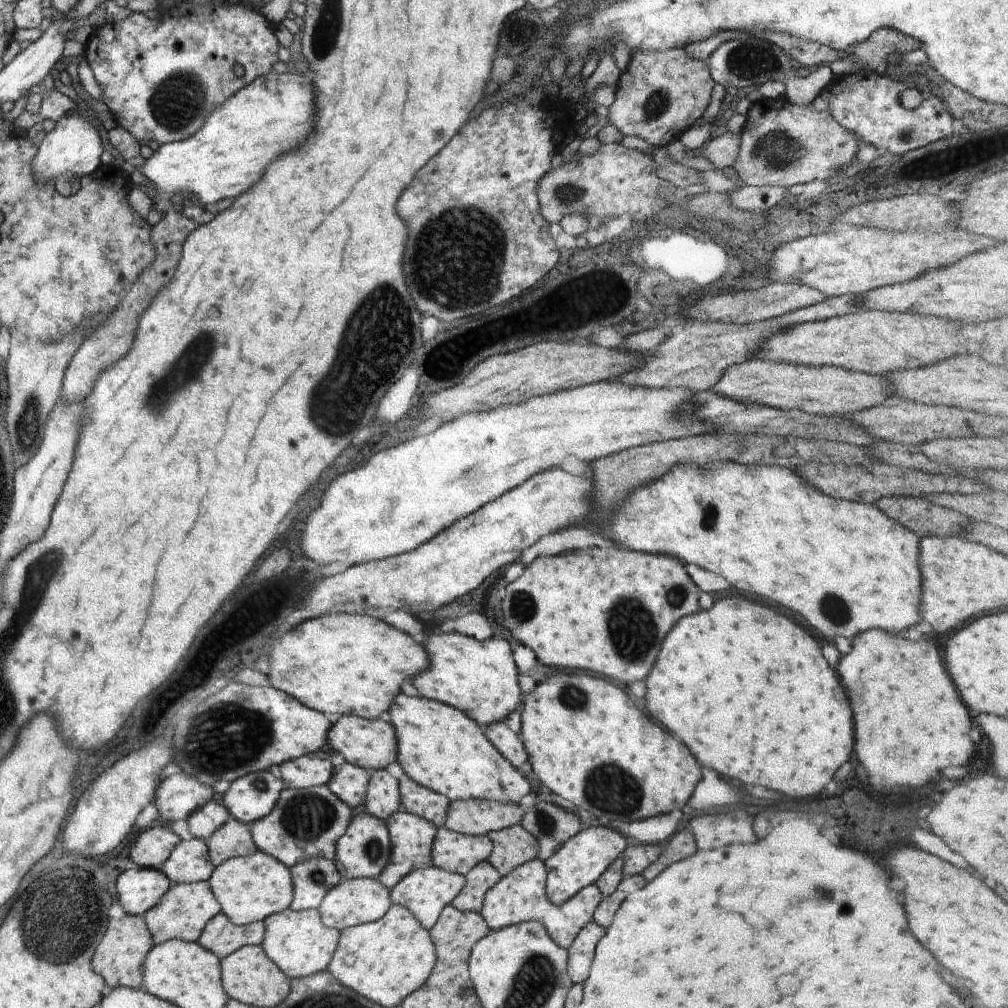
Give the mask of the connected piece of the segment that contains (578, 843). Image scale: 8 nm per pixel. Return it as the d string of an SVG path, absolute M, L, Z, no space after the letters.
M590 826L580 830L562 844L550 858L543 861L547 870L545 893L548 900L552 904L564 904L585 886L595 884L610 864L625 851L628 844L626 836L612 828Z

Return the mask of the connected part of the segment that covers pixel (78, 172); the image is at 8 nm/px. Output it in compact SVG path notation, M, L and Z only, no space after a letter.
M78 108L68 116L56 120L56 126L46 133L39 144L37 158L33 162L33 170L38 174L38 180L48 182L58 178L63 172L72 172L78 178L86 176L86 166L100 166L100 156L103 151L99 132Z

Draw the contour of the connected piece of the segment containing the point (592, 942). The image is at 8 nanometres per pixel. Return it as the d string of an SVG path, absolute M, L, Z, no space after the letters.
M592 920L576 935L572 946L567 950L568 976L573 983L584 984L588 978L596 946L605 932L605 928Z

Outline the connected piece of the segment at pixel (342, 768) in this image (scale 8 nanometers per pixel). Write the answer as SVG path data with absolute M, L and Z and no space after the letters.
M344 762L334 769L327 787L349 807L356 808L365 802L370 782L366 769Z

